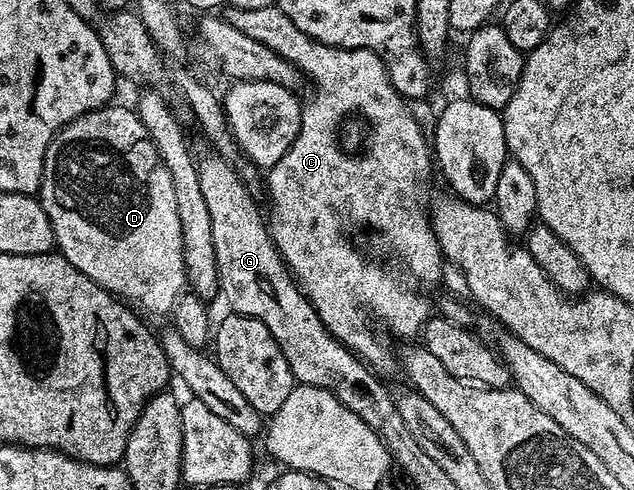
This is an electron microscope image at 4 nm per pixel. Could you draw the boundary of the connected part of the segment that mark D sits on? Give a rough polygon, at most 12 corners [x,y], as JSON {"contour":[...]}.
{"contour":[[136,109],[47,148],[56,249],[138,311],[187,290],[171,172]]}

